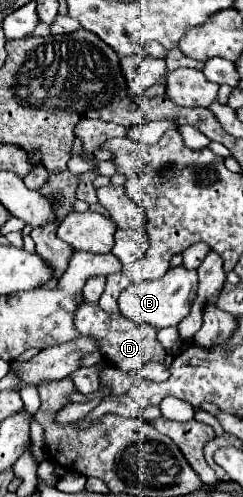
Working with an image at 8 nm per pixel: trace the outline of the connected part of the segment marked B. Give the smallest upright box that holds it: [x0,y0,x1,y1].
[117,265,197,331]

